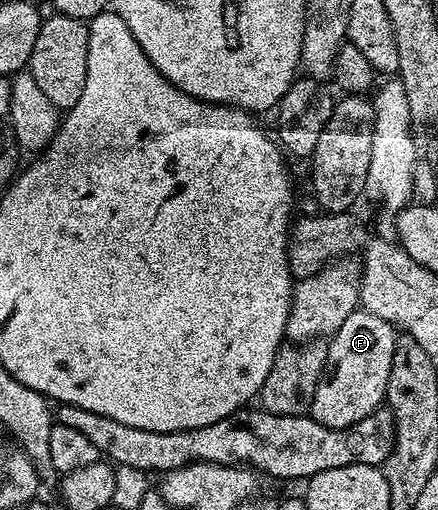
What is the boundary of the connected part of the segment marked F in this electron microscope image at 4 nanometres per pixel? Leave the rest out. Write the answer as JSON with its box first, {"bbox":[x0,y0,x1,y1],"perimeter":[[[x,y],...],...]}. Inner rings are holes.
{"bbox":[312,311,398,429],"perimeter":[[[364,311],[347,315],[343,327],[339,327],[329,341],[325,370],[319,379],[319,387],[315,387],[312,417],[323,423],[323,427],[342,429],[351,427],[351,423],[359,423],[359,419],[367,419],[367,415],[382,408],[398,336],[394,322],[379,319],[379,315]]]}

